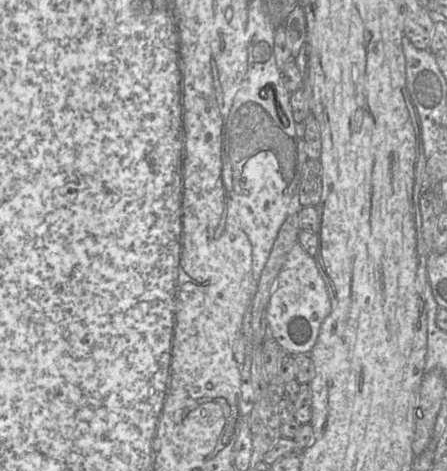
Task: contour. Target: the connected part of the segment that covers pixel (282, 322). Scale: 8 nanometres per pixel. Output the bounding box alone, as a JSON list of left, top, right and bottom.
[267,242,331,355]

